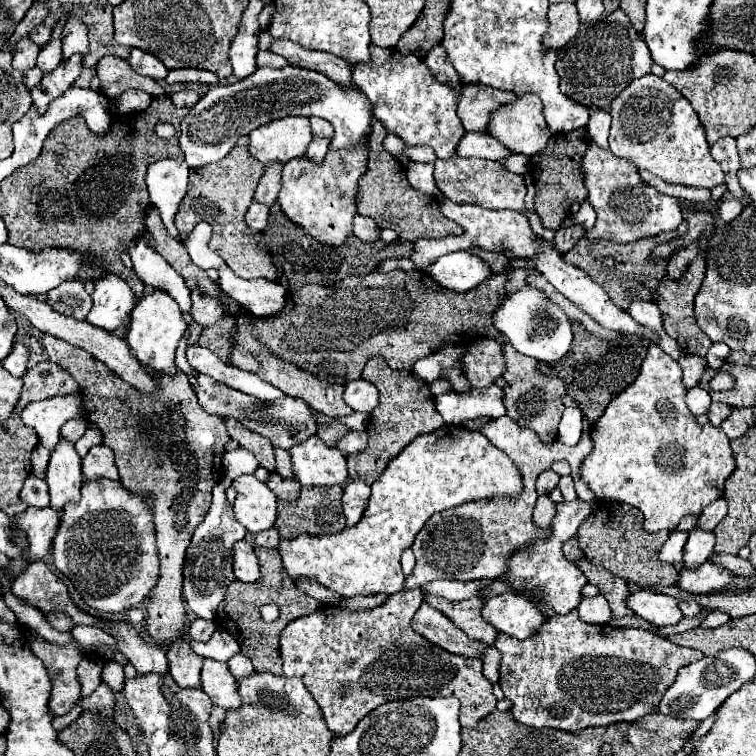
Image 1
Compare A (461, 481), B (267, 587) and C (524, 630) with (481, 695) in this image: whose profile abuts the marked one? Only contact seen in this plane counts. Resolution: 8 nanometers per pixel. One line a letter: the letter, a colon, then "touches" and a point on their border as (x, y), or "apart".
A: touches (395, 592)
B: touches (282, 631)
C: apart

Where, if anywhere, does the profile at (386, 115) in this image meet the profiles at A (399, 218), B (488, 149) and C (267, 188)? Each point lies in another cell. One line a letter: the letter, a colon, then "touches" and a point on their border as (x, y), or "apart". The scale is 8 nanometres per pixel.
A: touches (382, 124)
B: touches (458, 142)
C: apart

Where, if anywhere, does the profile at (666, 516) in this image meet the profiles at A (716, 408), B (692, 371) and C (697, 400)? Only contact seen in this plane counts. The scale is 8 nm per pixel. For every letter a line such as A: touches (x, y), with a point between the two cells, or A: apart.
A: touches (713, 424)
B: touches (681, 375)
C: touches (687, 406)

